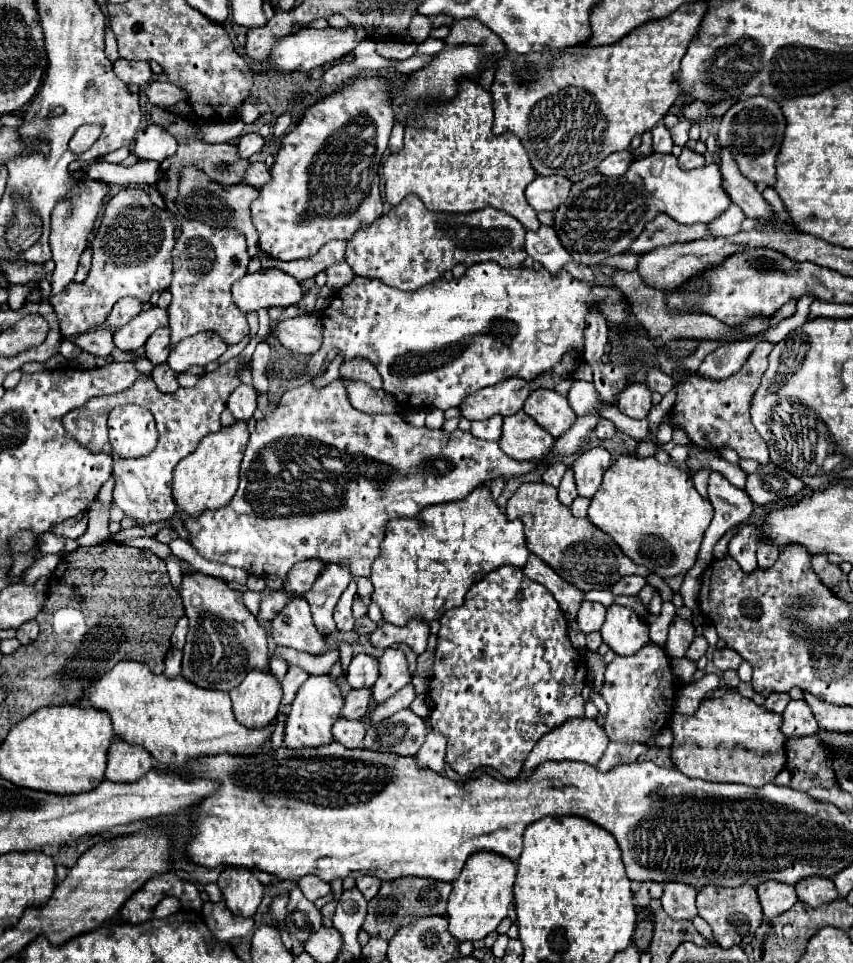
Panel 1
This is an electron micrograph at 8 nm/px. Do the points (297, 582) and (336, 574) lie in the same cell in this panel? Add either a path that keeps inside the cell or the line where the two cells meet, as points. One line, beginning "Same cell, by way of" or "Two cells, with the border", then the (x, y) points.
Two cells, with the border (304, 597), (304, 595), (313, 587), (313, 584), (317, 581), (317, 578), (321, 575), (321, 572), (325, 570), (326, 563)

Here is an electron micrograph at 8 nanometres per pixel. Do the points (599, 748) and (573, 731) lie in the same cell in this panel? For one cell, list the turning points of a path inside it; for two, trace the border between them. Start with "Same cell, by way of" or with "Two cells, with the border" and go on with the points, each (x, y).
Same cell, by way of (584, 739)

